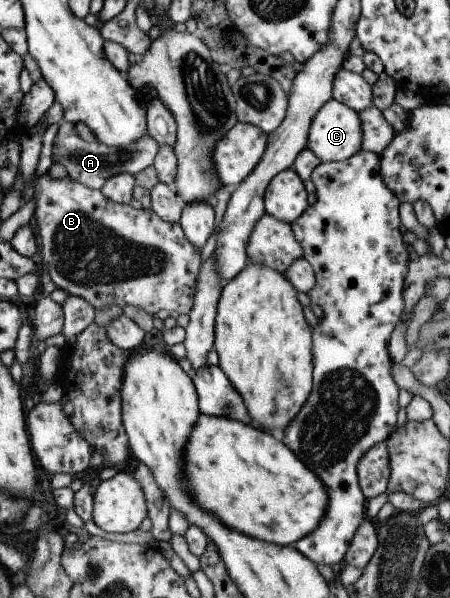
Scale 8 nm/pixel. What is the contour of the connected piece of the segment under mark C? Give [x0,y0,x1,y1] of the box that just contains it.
[305,99,362,163]

